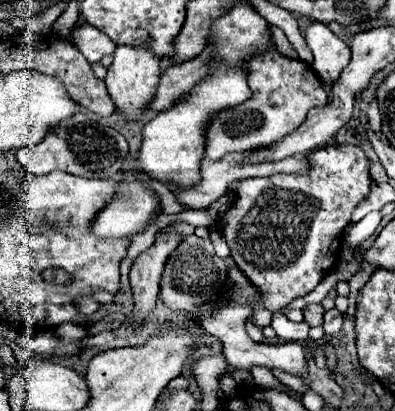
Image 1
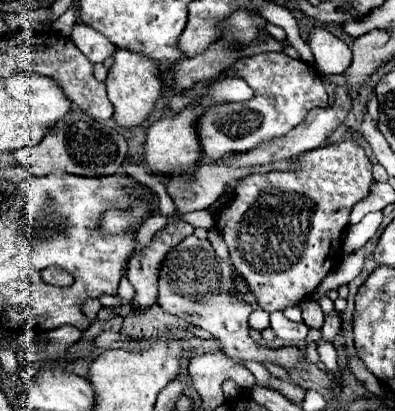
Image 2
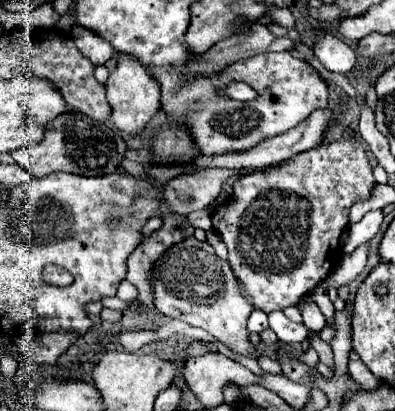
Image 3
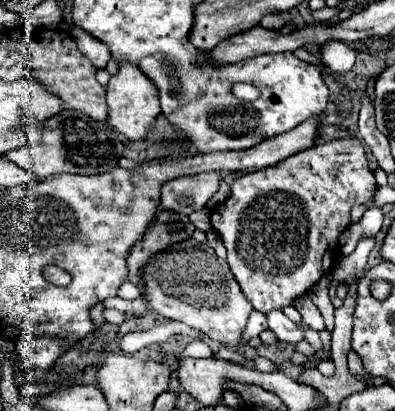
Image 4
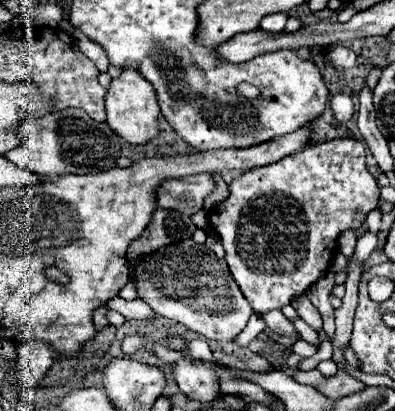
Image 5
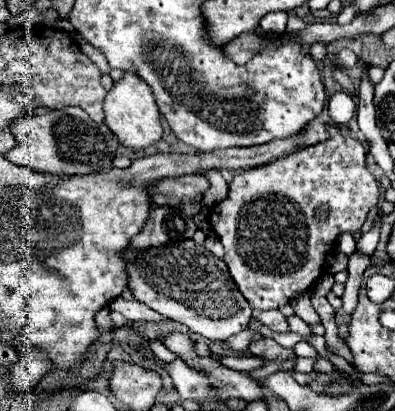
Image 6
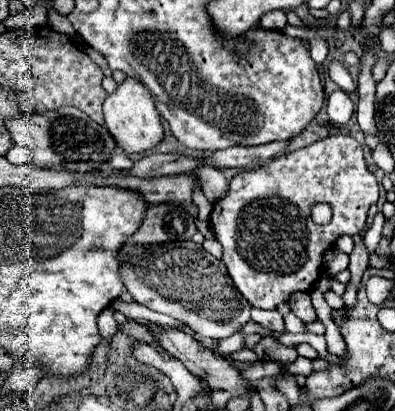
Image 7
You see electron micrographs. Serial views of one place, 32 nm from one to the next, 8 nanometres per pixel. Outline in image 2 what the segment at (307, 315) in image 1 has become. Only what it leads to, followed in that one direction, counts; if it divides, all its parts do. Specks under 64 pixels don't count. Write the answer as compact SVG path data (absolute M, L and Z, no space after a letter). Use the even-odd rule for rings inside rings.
M304 302L302 316L310 328L322 328L322 324L324 324L324 312L318 302Z

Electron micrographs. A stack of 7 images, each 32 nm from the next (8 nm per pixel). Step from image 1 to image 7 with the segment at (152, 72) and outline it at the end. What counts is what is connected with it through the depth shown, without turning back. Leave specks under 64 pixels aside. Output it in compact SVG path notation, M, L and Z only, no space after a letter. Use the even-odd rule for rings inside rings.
M126 76L126 80L120 82L112 94L108 94L104 102L104 120L110 134L116 138L116 144L128 154L146 152L154 148L164 136L160 114L154 106L152 94L144 84L140 84L140 80L134 80L132 76Z

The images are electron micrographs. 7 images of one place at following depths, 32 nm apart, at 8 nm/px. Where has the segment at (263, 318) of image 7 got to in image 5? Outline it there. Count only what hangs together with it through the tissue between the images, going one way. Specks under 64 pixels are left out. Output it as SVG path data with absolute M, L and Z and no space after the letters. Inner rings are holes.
M270 310L270 312L266 312L264 316L262 316L264 320L266 320L266 324L268 324L268 328L274 332L274 334L278 334L278 336L286 336L286 338L296 338L296 340L300 340L300 334L296 332L296 328L294 328L294 324L280 312L280 310Z

